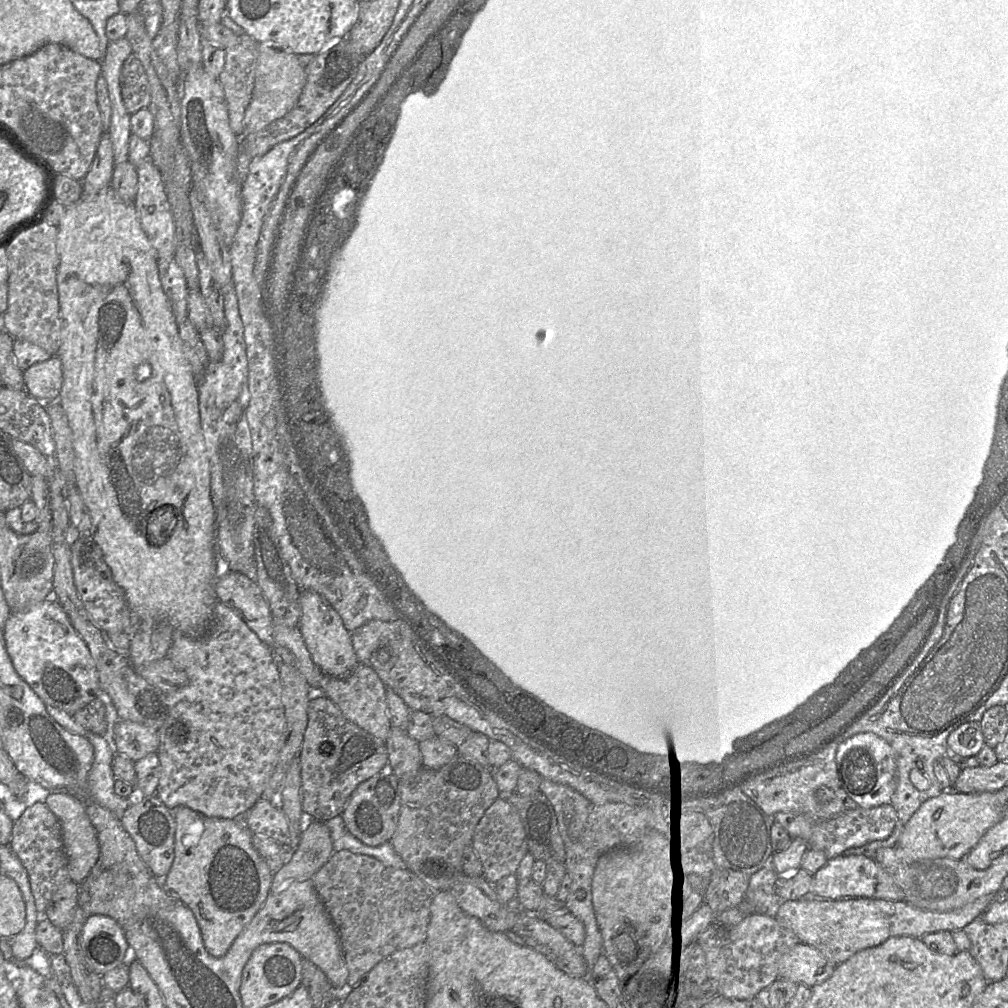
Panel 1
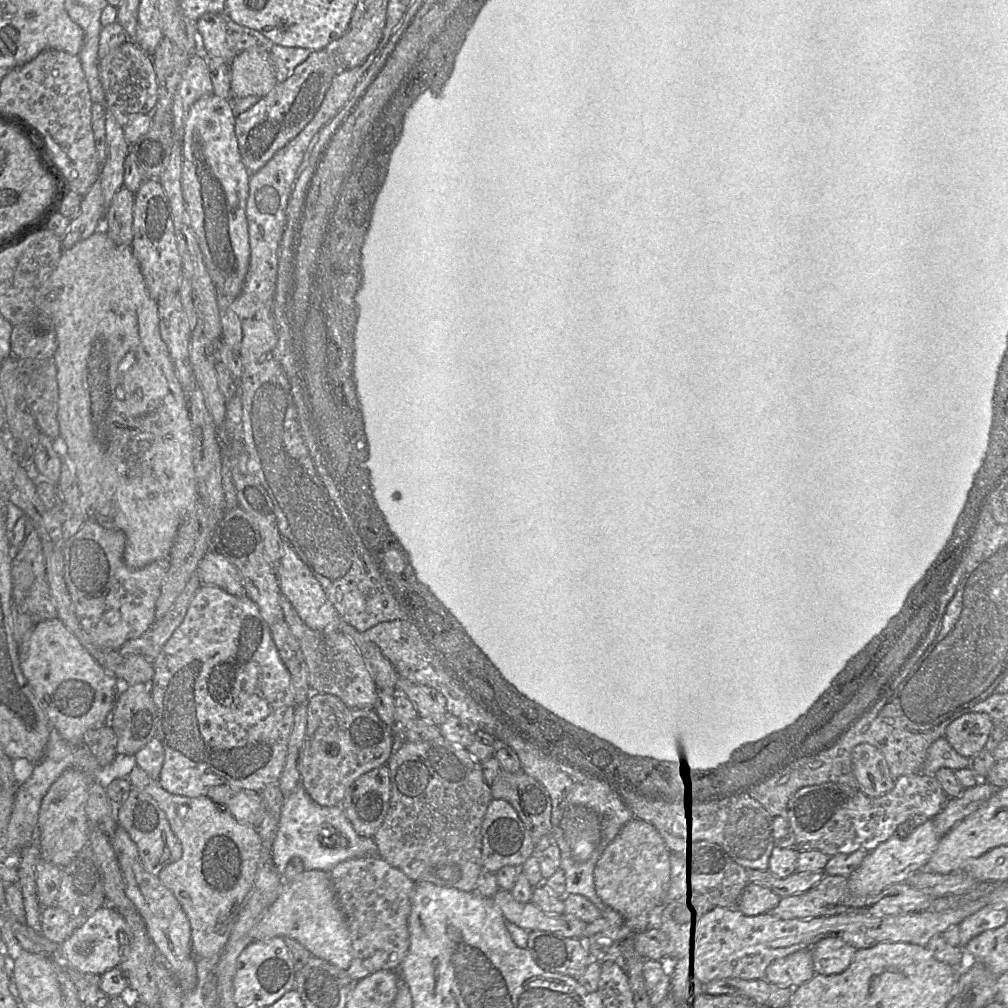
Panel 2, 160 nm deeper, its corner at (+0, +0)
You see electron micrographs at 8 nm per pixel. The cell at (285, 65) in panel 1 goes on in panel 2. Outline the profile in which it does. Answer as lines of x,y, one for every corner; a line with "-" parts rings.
257,44
240,52
229,66
231,99
266,96
278,83
269,46

